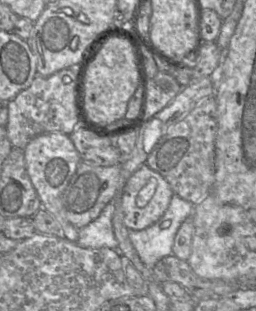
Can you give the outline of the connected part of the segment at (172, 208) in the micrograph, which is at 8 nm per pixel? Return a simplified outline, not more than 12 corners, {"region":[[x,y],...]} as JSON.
{"region":[[173,194],[161,218],[129,230],[141,261],[153,269],[172,254],[194,204]]}

